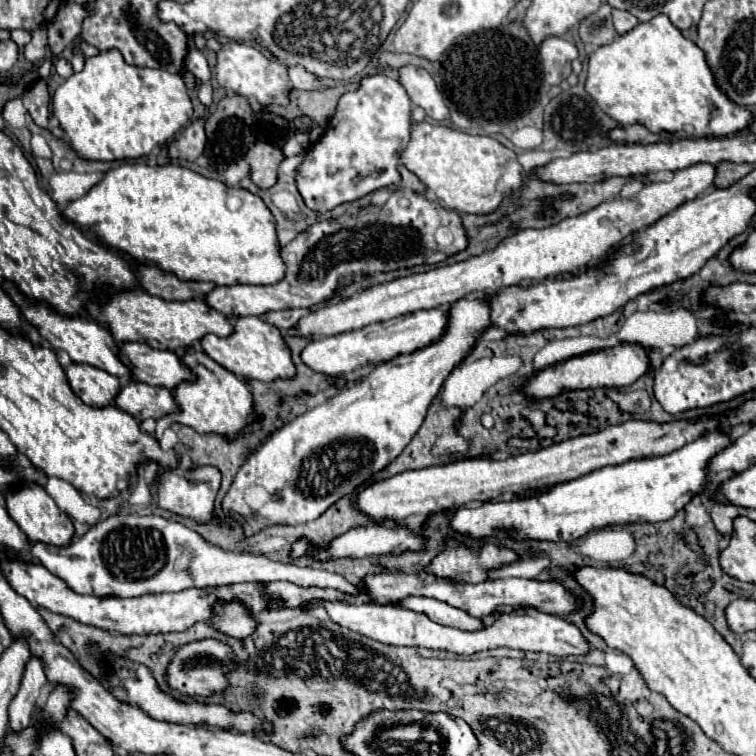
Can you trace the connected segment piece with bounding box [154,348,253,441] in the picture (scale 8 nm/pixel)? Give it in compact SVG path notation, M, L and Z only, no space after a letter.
M193 348L183 350L181 362L195 376L195 380L183 380L179 386L175 386L173 398L177 404L177 412L157 420L154 436L158 441L161 440L164 431L174 422L187 424L201 434L219 432L219 434L225 434L227 438L233 438L247 422L253 420L251 418L253 398L251 398L251 392L247 390L245 382L239 376L235 376L233 372L229 372L223 366L219 366L217 362L213 362L207 354L195 352Z

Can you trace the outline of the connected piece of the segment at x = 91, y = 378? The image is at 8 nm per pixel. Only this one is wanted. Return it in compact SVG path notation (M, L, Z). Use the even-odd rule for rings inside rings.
M69 364L65 366L65 376L71 390L89 406L109 406L121 388L117 376L89 366L89 364Z

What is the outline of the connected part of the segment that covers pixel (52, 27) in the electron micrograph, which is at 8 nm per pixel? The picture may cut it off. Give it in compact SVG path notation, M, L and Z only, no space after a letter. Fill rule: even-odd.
M63 2L57 16L47 26L47 40L54 56L59 56L65 46L75 42L81 32L81 22L89 14L81 4Z

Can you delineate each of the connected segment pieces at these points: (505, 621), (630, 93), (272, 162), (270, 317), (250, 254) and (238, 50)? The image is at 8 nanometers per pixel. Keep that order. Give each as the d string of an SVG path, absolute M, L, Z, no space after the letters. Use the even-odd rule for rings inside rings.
M311 602L309 608L323 606L329 612L329 618L353 632L365 634L367 638L373 638L383 644L393 644L393 646L425 646L425 648L437 648L437 650L447 650L455 654L475 654L483 650L493 650L493 648L519 648L519 650L531 650L531 652L543 652L551 656L579 656L589 650L589 644L583 640L581 632L565 622L559 616L553 614L541 614L539 610L533 608L517 608L509 614L499 614L493 622L485 622L483 628L479 630L457 630L449 626L441 626L433 622L427 614L413 612L403 606L379 606L379 604L345 604L345 602Z
M657 14L655 18L637 24L633 30L617 36L611 44L599 46L595 52L591 52L585 90L595 100L595 104L617 124L627 126L641 122L651 132L673 132L679 138L703 138L709 134L723 136L735 130L743 130L751 124L751 112L733 104L725 94L721 94L721 90L717 90L703 50L687 40L665 14ZM685 126L691 126L693 130L687 132L683 130Z
M255 142L253 148L245 154L251 166L251 180L259 188L271 188L277 182L277 170L281 164L283 150L269 142Z
M301 308L301 310L271 310L271 312L265 312L263 318L265 322L277 326L279 330L287 330L289 326L295 326L299 318L303 318L305 314L309 314L307 308Z
M123 164L117 166L115 170L111 168L105 178L95 184L83 198L69 202L65 214L67 220L79 224L81 230L89 230L93 236L97 236L99 242L107 244L113 250L125 250L129 252L133 258L137 258L139 262L147 262L147 264L157 264L157 268L165 270L165 272L173 272L177 278L181 280L197 280L197 282L213 282L217 286L231 286L231 284L277 284L283 274L285 274L285 264L281 258L281 246L277 240L277 222L275 216L271 214L271 210L265 206L265 202L239 186L227 186L221 180L211 180L205 178L189 168L183 168L179 164L165 164L165 166L147 166L147 164Z
M227 42L217 52L217 66L215 66L215 78L225 90L243 94L247 98L257 98L263 106L267 104L283 104L287 102L289 86L287 86L287 68L279 60L267 60L257 48L251 44L239 44L239 42Z

